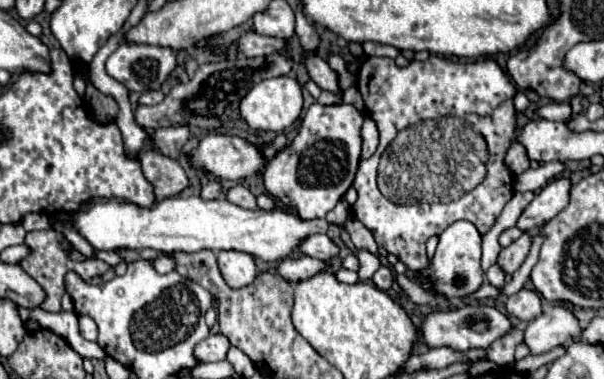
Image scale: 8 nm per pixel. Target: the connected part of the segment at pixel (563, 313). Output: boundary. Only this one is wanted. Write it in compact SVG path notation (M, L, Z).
M551 307L537 319L529 321L525 329L525 345L531 355L541 355L557 345L567 343L579 333L579 323L575 315L565 307Z

